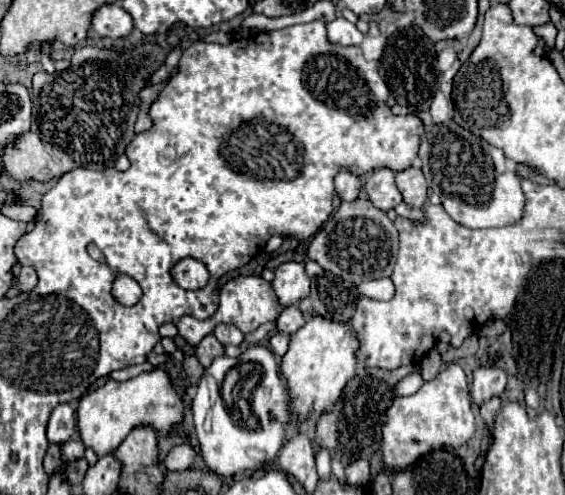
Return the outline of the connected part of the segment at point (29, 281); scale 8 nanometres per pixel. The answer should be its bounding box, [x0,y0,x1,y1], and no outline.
[19,266,37,292]

